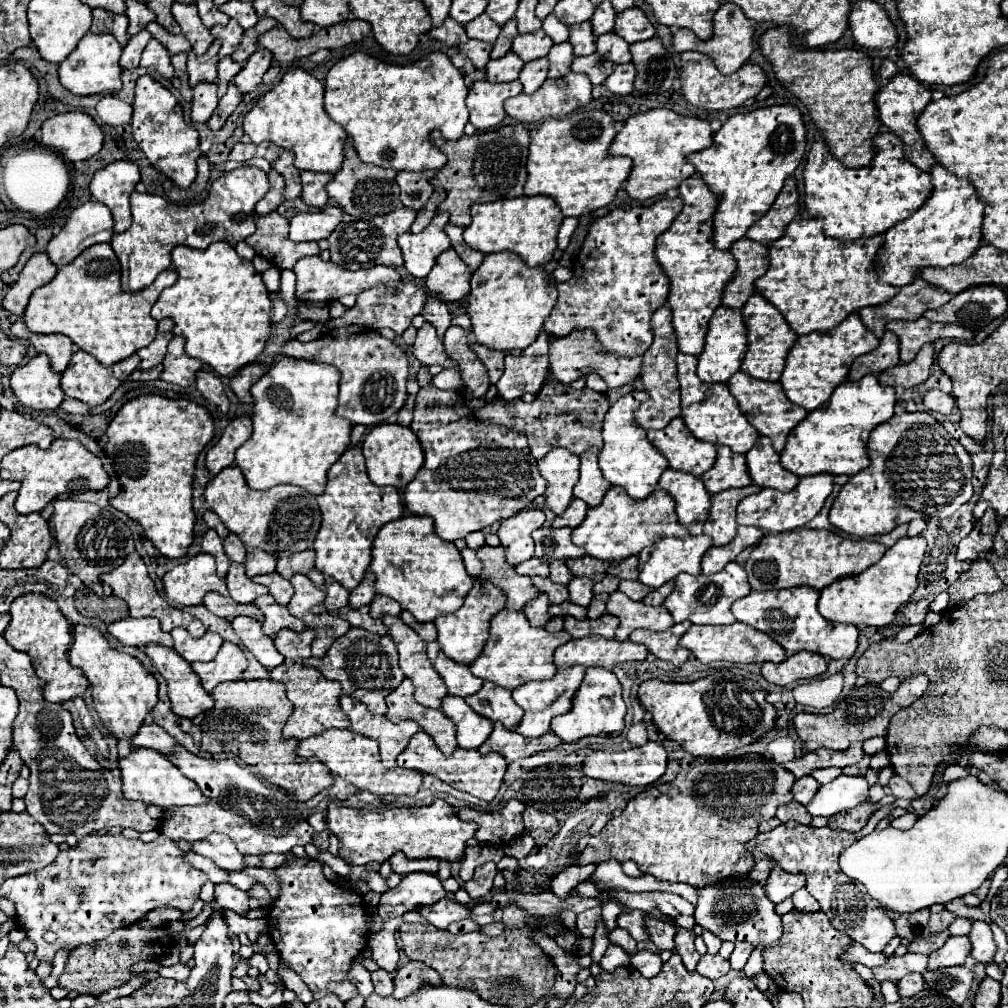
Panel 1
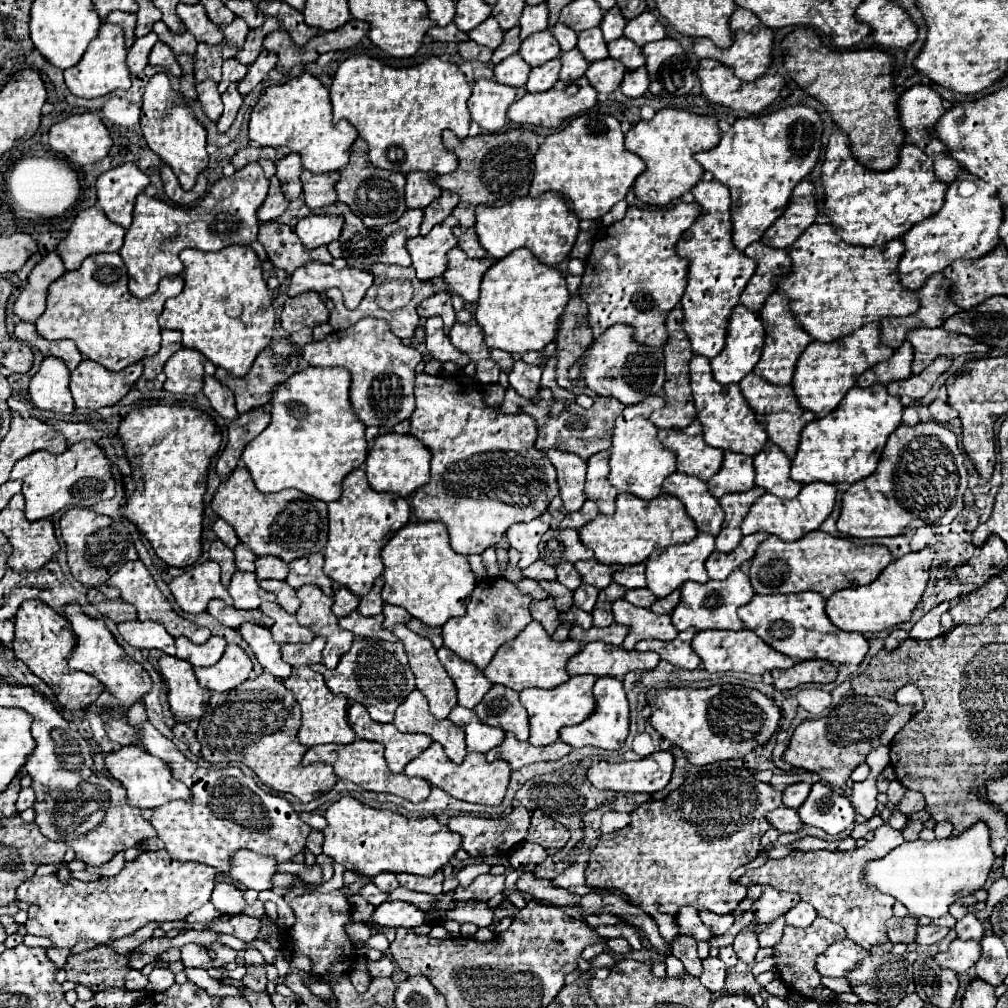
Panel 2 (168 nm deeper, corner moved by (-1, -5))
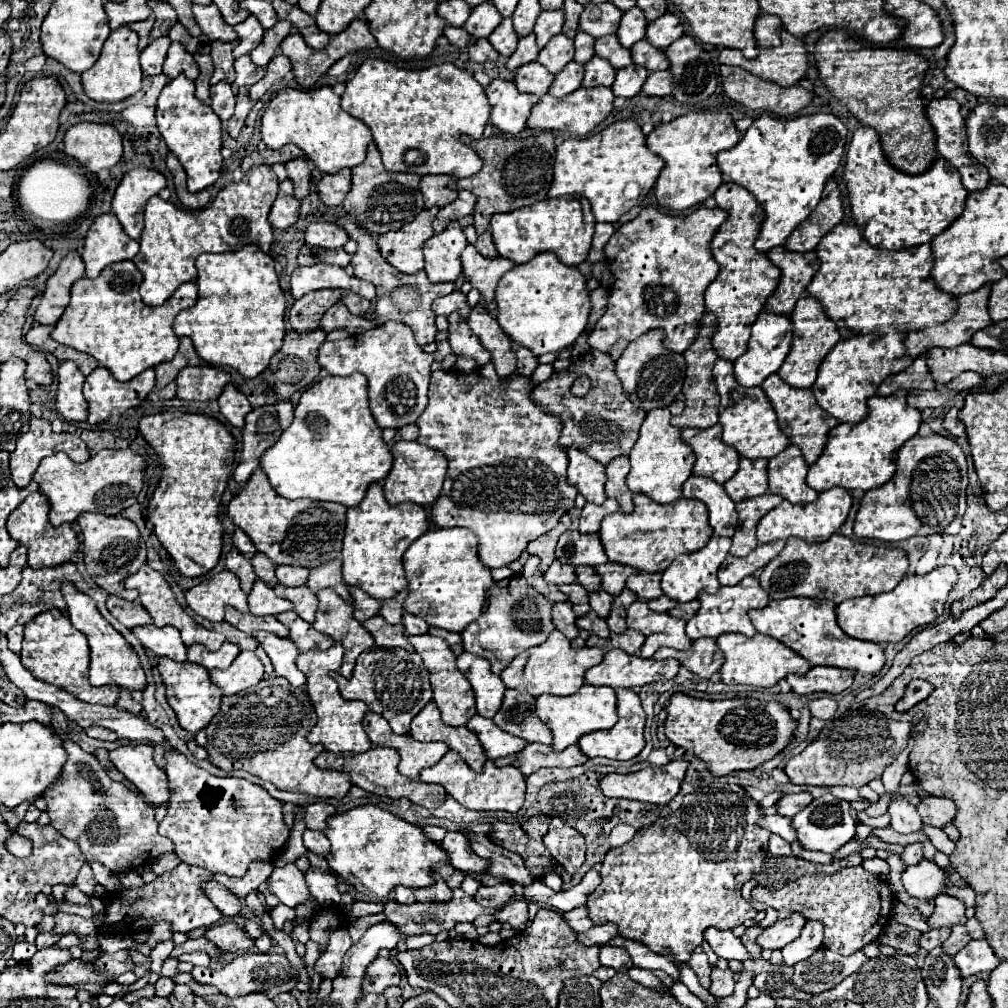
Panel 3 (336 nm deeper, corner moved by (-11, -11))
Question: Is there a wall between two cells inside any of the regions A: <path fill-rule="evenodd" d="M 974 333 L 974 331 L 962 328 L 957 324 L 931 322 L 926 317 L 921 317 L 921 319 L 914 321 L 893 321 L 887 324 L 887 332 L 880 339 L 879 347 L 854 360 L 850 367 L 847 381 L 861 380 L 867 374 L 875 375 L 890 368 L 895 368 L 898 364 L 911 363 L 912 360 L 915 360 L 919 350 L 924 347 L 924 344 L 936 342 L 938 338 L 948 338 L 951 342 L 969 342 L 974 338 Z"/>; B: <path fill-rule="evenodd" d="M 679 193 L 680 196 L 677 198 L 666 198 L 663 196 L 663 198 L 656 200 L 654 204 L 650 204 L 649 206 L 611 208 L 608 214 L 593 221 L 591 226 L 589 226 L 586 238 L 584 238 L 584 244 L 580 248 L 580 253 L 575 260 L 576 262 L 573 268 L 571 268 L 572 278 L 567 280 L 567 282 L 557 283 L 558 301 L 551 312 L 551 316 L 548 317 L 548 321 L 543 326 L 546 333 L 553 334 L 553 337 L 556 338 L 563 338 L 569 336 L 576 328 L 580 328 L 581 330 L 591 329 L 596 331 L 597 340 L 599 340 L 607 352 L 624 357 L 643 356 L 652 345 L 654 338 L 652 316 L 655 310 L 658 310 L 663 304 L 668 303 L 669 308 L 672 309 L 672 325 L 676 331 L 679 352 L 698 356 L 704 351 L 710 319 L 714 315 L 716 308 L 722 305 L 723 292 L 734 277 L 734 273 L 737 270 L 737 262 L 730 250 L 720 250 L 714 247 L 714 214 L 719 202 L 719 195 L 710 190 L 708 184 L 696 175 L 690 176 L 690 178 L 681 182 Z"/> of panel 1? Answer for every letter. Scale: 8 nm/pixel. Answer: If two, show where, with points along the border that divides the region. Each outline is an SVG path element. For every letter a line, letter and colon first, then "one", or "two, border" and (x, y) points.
A: two, border (887, 331), (890, 330), (898, 339), (899, 359), (901, 362)
B: two, border (679, 197), (683, 201), (679, 213), (655, 240), (654, 255), (669, 282), (667, 302)

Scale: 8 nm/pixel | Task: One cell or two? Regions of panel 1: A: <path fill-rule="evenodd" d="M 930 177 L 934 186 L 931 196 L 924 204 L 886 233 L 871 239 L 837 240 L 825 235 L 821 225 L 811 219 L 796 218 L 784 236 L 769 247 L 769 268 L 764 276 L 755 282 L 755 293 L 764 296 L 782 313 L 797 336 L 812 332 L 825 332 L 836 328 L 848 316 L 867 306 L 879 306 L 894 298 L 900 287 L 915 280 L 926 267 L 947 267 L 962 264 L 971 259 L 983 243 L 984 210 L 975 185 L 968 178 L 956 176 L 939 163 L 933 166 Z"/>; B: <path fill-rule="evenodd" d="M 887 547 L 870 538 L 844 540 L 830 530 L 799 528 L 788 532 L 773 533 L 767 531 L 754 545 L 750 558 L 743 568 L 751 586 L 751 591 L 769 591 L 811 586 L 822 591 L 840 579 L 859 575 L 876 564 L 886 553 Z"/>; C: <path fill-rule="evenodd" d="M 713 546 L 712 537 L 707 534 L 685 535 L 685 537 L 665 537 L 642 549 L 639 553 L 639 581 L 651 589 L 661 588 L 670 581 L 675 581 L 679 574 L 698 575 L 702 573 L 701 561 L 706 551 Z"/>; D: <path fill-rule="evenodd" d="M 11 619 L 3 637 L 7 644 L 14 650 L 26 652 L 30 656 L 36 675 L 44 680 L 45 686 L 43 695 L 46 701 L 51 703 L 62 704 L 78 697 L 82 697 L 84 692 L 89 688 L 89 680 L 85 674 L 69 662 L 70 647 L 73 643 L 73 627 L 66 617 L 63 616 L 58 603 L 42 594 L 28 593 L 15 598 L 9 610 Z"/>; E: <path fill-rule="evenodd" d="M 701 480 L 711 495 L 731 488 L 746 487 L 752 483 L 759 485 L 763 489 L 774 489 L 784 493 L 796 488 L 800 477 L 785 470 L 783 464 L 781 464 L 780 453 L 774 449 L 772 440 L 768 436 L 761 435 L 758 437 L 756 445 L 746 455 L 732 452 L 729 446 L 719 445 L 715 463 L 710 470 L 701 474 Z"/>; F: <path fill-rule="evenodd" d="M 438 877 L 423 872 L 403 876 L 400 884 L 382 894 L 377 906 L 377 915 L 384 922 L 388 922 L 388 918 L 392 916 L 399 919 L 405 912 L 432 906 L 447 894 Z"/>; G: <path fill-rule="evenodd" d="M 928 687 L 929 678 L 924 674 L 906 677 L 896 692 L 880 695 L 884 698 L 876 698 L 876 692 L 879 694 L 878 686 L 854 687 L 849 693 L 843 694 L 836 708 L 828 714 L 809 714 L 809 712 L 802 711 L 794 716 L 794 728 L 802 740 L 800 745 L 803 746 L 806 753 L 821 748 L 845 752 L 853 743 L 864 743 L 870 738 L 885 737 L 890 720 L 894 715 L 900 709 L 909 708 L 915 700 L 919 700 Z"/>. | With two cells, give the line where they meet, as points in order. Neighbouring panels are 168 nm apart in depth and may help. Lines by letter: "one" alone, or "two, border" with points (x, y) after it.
A: two, border (884, 235), (877, 252), (875, 272), (881, 280), (899, 287)
B: one
C: one
D: one
E: two, border (745, 455), (747, 471), (753, 482)
F: one
G: one

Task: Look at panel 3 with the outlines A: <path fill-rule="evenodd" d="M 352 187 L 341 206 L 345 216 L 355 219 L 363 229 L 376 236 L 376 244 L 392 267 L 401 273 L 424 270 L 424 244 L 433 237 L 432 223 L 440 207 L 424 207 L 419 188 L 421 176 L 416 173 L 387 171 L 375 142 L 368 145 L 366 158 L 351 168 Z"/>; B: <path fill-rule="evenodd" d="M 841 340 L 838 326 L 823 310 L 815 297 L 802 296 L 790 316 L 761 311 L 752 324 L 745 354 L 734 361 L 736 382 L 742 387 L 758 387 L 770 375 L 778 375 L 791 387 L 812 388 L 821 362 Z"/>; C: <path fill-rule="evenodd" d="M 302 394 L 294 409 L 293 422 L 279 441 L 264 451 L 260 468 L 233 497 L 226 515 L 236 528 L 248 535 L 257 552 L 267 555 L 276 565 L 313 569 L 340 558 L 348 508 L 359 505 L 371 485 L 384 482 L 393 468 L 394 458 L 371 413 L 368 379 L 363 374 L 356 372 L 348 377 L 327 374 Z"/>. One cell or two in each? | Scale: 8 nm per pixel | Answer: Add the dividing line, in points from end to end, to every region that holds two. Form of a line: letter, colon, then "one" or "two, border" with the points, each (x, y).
A: two, border (425, 208), (410, 222), (397, 229), (389, 230), (376, 236)
B: two, border (790, 316), (793, 327), (792, 341), (788, 353), (777, 372)
C: two, border (260, 467), (272, 487), (286, 498), (308, 497), (338, 502), (348, 507)

